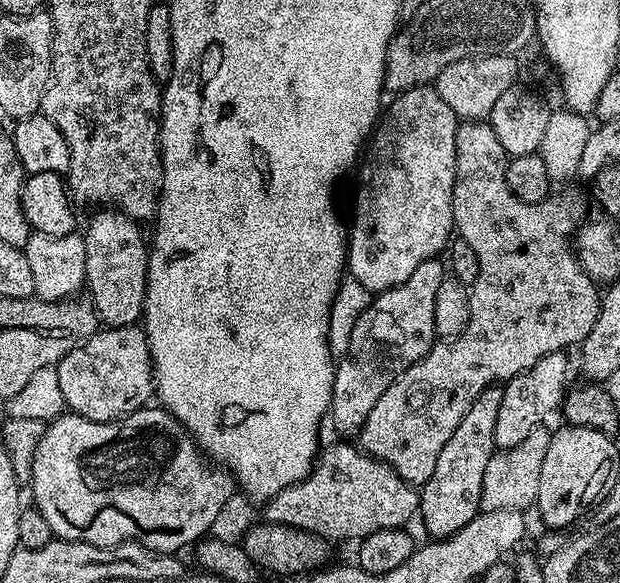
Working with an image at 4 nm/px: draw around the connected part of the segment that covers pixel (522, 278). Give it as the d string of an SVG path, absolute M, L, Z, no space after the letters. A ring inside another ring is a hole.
M466 120L459 125L456 132L456 176L454 177L454 191L452 192L450 207L454 213L454 228L457 237L463 238L471 246L472 252L476 252L476 260L480 260L480 272L476 276L473 286L469 287L470 315L468 316L468 328L464 328L464 332L460 332L458 338L435 341L434 345L430 347L430 351L421 360L403 370L394 379L392 385L386 389L384 396L380 396L380 400L376 400L376 408L372 408L372 412L368 412L368 420L364 420L360 431L361 449L370 457L388 463L405 482L410 483L415 488L422 487L428 480L428 476L432 476L432 472L436 469L436 460L440 460L440 451L444 448L444 444L448 444L448 440L452 440L452 432L456 432L456 424L460 424L460 420L464 420L464 412L468 412L468 408L472 408L472 404L478 399L480 392L484 392L484 388L493 386L495 383L505 384L509 382L517 374L523 374L525 370L532 368L532 364L536 364L544 356L565 351L567 349L565 346L577 347L588 336L588 332L592 332L592 324L596 324L600 305L600 290L586 275L582 265L578 263L578 256L575 247L572 245L572 239L583 221L581 208L569 206L566 202L554 202L555 200L528 204L524 200L512 196L506 179L507 161L508 155L504 146L500 144L500 140L497 139L496 132L493 131L489 121Z

